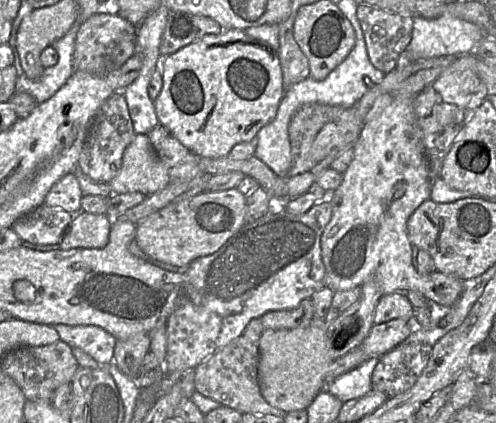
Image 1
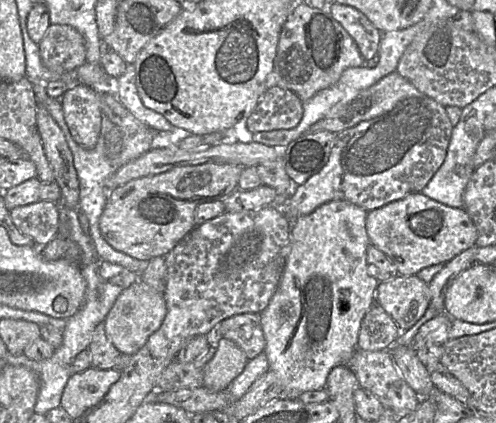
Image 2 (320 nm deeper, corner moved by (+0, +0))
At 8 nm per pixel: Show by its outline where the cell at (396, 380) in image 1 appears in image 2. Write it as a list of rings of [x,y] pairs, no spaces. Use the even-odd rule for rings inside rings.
[[[373,305],[361,322],[358,349],[388,350],[397,342],[400,334],[397,323],[380,306]]]

